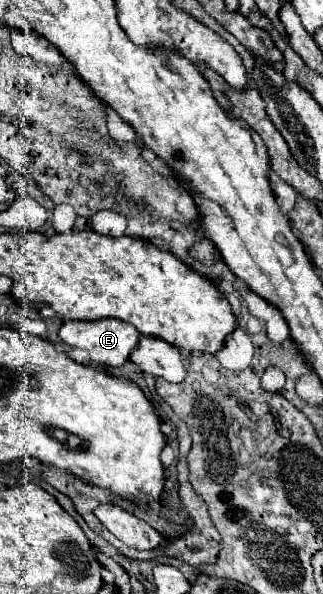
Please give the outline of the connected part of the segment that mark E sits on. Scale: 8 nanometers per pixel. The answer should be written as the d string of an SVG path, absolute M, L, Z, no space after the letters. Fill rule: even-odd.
M100 318L100 320L66 320L58 332L60 340L70 344L72 348L82 348L90 354L92 362L106 364L106 366L122 366L132 348L138 344L138 330L128 322L116 318Z

